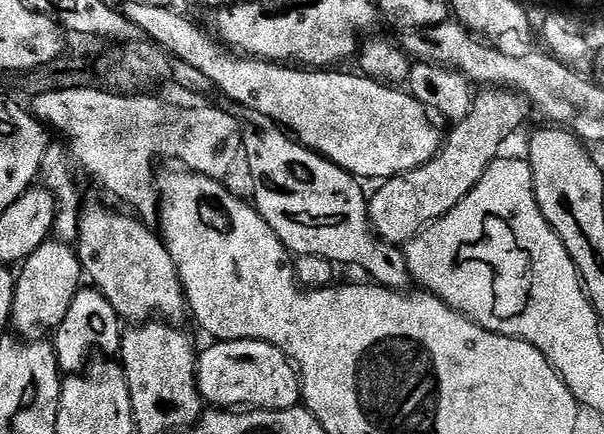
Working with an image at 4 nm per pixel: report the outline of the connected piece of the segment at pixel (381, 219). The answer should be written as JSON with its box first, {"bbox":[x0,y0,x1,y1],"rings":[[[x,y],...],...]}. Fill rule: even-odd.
{"bbox":[368,88,527,244],"rings":[[[485,88],[473,99],[471,112],[464,120],[456,123],[444,139],[441,151],[427,164],[393,178],[384,179],[381,186],[368,199],[369,220],[383,241],[408,244],[426,226],[437,222],[487,172],[487,168],[502,153],[505,141],[525,122],[527,103],[519,94],[504,88]]]}

